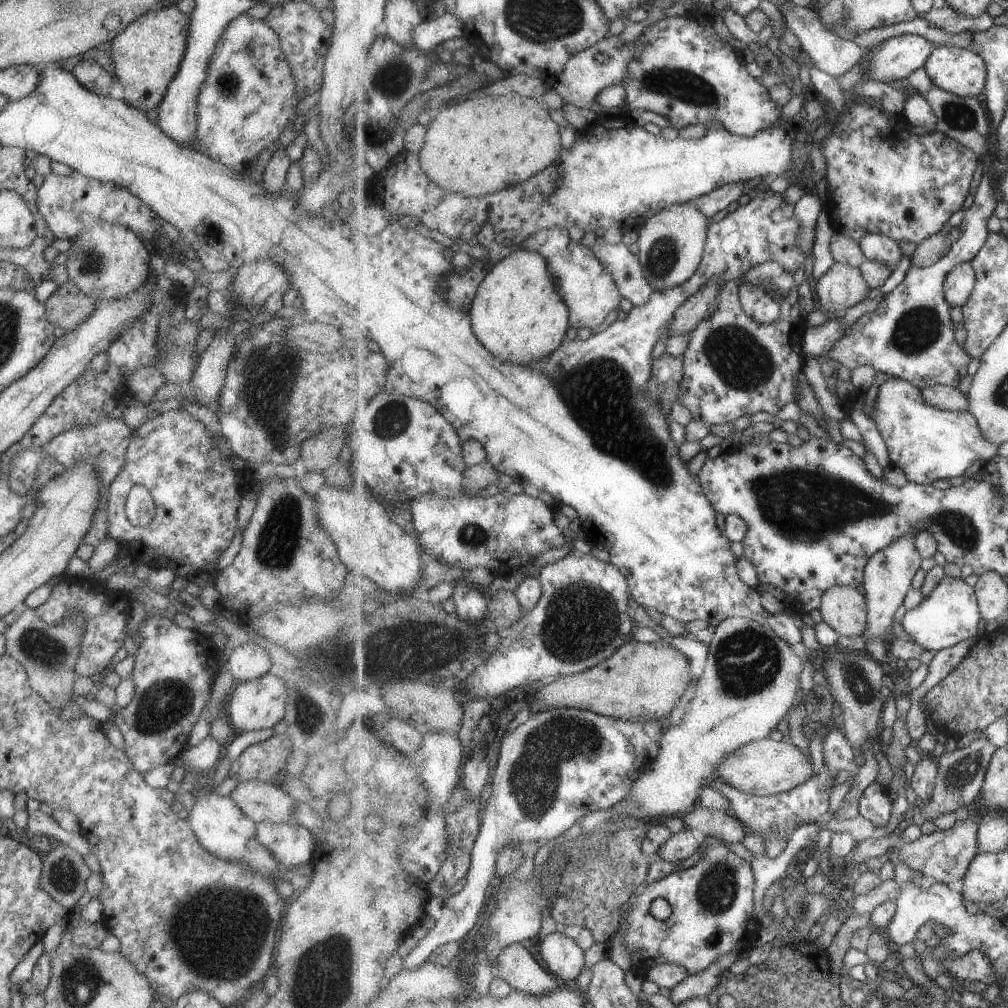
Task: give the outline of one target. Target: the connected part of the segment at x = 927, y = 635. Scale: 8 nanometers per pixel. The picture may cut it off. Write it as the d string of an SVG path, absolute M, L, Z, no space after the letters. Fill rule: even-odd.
M947 576L928 598L925 598L922 603L907 611L903 620L904 628L913 637L913 640L919 642L928 651L936 652L942 648L950 648L954 644L960 644L962 640L978 637L980 632L980 622L982 622L983 614L975 586L970 586L962 577L956 578Z

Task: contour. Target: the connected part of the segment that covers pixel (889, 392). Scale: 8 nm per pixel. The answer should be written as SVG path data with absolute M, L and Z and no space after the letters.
M892 377L888 382L883 381L874 409L869 418L877 423L888 446L892 463L901 466L912 482L932 485L938 480L965 476L968 468L976 460L990 461L999 457L1000 446L987 439L979 418L976 418L971 410L948 411L932 406L928 404L919 386L913 385L906 379Z

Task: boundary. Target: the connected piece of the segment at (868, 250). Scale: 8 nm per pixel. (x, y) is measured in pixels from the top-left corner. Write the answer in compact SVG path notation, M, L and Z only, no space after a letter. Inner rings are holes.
M868 234L860 246L868 259L894 266L894 270L904 259L900 242L883 234Z

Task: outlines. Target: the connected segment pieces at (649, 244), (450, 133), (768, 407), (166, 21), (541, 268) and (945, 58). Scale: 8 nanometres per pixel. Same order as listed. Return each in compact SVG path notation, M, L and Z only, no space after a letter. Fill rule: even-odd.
M694 202L676 204L647 220L639 237L639 257L648 282L658 292L682 286L698 272L707 253L711 218Z
M480 94L476 97L472 96L471 99L461 101L456 106L449 104L441 112L434 114L431 124L432 126L429 125L426 137L426 146L424 146L421 152L422 166L424 166L424 170L427 171L434 182L440 183L440 186L443 186L446 190L452 191L456 194L468 194L468 196L472 197L486 196L486 194L494 194L494 192L498 192L498 190L504 190L506 188L512 188L512 186L518 186L518 184L524 184L536 177L539 172L546 170L551 164L558 161L564 150L560 126L558 126L558 122L552 118L552 114L548 112L544 101L532 100L532 98L526 98L519 94L508 94L502 96ZM478 144L484 144L484 146L486 146L486 148L484 148L484 152L480 152L480 150L478 150Z
M765 262L750 270L744 278L727 281L722 288L718 298L718 310L704 319L694 331L690 333L690 346L685 354L685 376L680 390L680 400L692 410L695 420L703 420L707 424L734 423L741 416L752 416L758 412L768 412L771 416L777 415L784 406L790 402L800 401L800 374L805 370L806 359L804 357L804 335L809 327L808 317L796 316L790 319L787 316L787 305L785 317L774 324L764 325L752 318L743 307L741 298L742 282L752 281L756 286L762 284L763 280L772 278L774 286L780 290L782 296L786 296L786 302L800 302L800 284L796 282L796 274L780 262Z
M174 4L138 16L111 41L110 58L115 64L114 77L124 87L124 102L140 112L156 108L164 100L170 81L180 68L191 18Z
M513 249L506 260L494 265L488 278L479 286L471 313L474 329L484 346L488 346L501 359L516 364L532 364L550 358L562 348L571 326L571 306L564 300L564 295L560 294L552 274L551 262L548 262L544 254L528 249Z
M940 45L928 59L925 69L934 84L948 92L968 98L984 98L989 66L974 50Z

